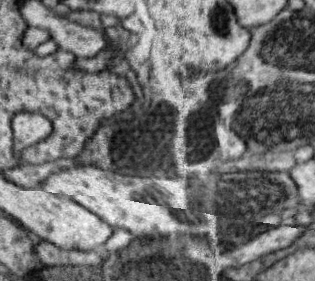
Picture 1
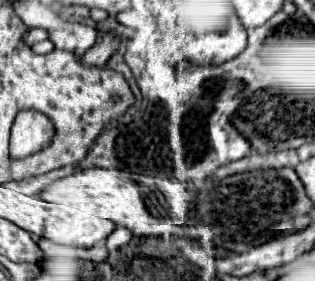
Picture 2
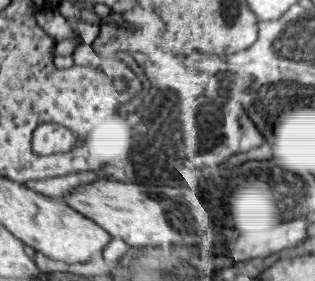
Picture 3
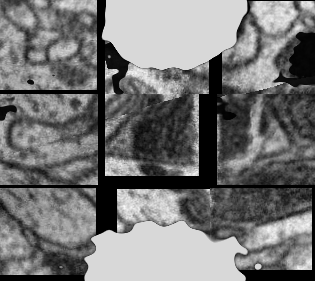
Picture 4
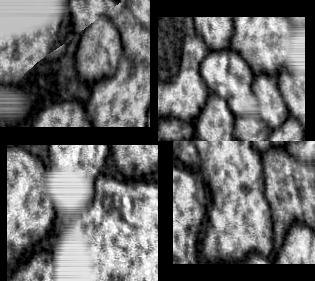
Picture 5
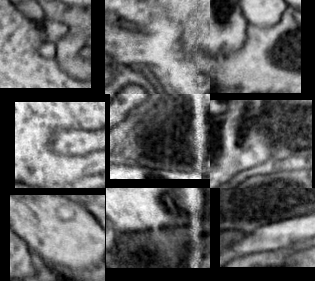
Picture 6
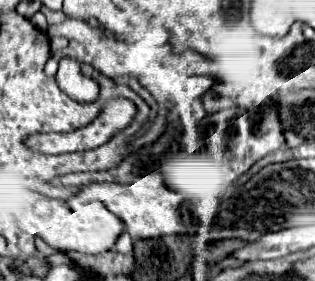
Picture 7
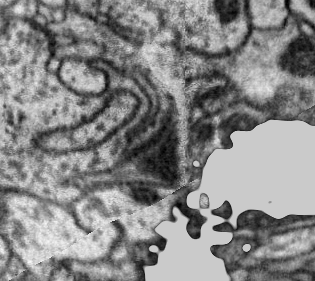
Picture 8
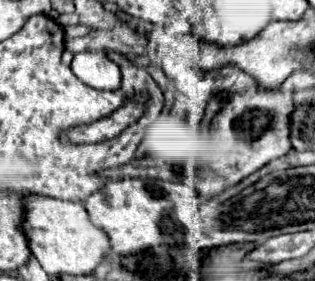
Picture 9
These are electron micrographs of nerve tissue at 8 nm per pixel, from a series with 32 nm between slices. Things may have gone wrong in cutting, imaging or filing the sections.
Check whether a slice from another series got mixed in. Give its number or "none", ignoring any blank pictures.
5

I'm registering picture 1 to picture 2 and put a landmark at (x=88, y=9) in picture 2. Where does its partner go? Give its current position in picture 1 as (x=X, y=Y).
(x=96, y=14)

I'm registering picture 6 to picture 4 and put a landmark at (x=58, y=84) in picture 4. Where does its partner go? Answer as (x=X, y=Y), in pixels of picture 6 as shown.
(x=66, y=77)

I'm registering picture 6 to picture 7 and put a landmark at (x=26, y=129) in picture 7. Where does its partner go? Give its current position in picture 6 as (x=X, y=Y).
(x=56, y=127)

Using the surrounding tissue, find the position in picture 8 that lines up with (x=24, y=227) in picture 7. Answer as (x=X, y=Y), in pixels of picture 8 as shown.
(x=25, y=230)

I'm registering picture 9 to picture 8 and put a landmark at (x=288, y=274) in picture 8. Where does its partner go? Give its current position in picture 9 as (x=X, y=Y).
(x=279, y=276)

